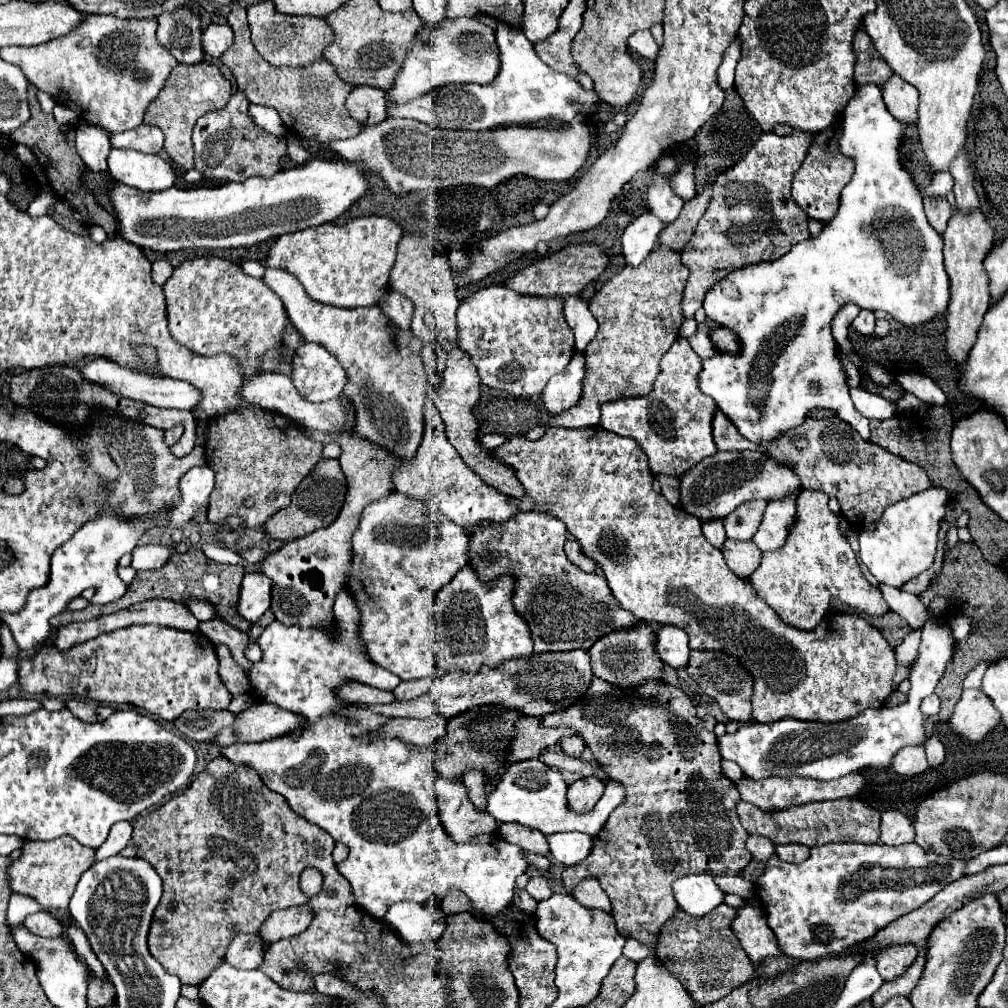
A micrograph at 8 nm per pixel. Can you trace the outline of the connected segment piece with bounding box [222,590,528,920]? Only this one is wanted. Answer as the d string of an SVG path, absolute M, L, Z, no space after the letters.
M346 590L338 592L338 598L334 600L330 628L302 628L272 622L258 640L262 660L254 662L246 672L252 686L252 696L256 700L276 704L282 710L306 716L308 724L298 728L298 732L290 732L290 736L278 736L268 742L236 743L224 748L222 756L238 766L254 768L270 790L288 800L294 812L320 826L336 842L350 848L348 858L337 865L338 872L350 882L358 906L370 916L384 920L386 908L394 902L414 900L418 904L426 904L432 894L442 900L452 888L464 890L472 904L486 912L486 916L496 916L512 904L514 882L528 868L524 852L512 848L512 844L496 834L474 836L474 840L468 842L452 842L438 812L432 748L406 744L398 738L372 740L372 734L390 718L364 706L352 706L336 696L336 688L348 682L360 682L380 690L394 690L400 684L398 676L368 660L358 636L358 622L360 612Z

